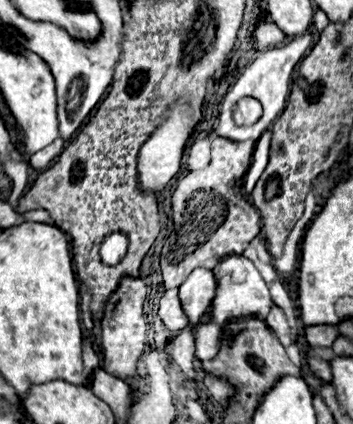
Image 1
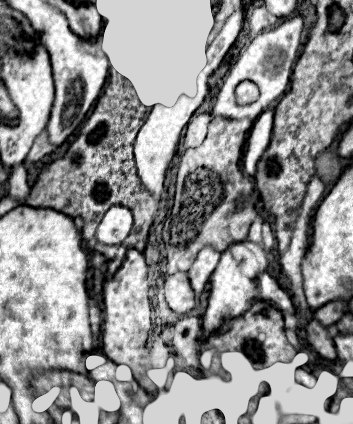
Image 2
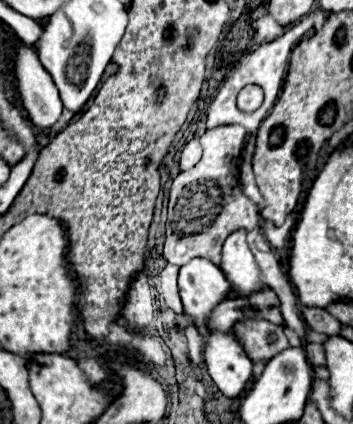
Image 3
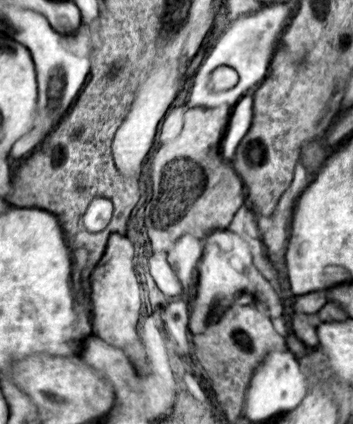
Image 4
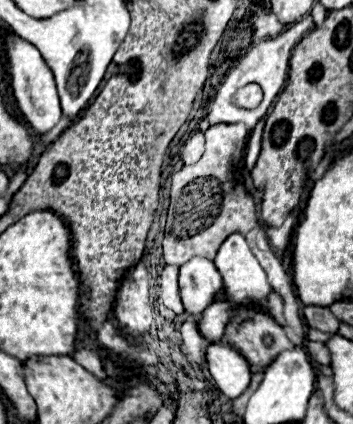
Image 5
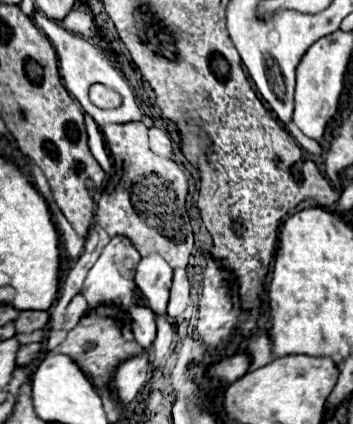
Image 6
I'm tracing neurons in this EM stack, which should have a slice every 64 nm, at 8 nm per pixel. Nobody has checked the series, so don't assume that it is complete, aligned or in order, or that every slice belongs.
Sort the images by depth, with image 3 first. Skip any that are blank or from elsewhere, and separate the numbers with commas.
3, 5, 6, 1, 4, 2

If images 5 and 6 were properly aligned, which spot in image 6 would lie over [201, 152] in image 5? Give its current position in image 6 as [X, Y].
[152, 150]

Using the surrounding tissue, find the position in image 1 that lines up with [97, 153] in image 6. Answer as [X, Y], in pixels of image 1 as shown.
[258, 172]

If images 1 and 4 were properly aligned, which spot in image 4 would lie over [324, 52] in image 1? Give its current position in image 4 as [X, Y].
[307, 21]

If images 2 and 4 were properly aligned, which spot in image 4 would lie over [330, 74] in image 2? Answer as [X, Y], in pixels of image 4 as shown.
[314, 62]

